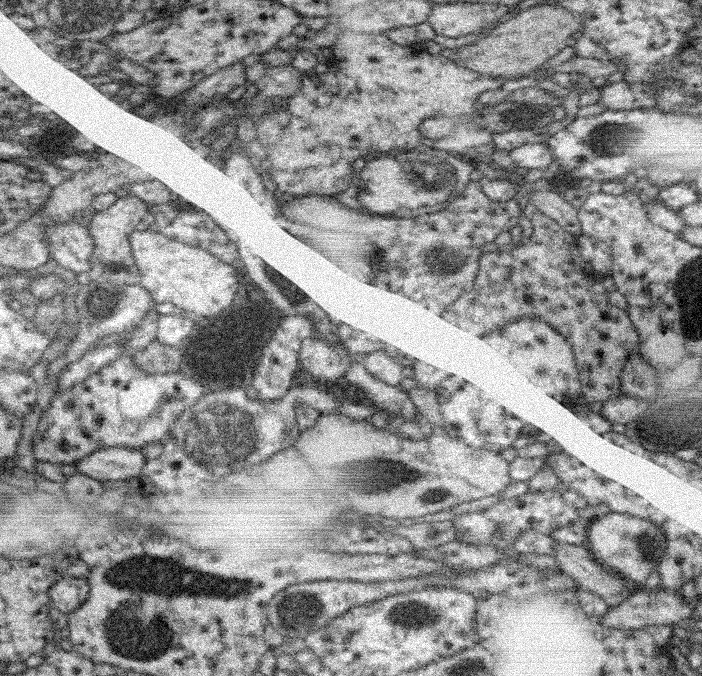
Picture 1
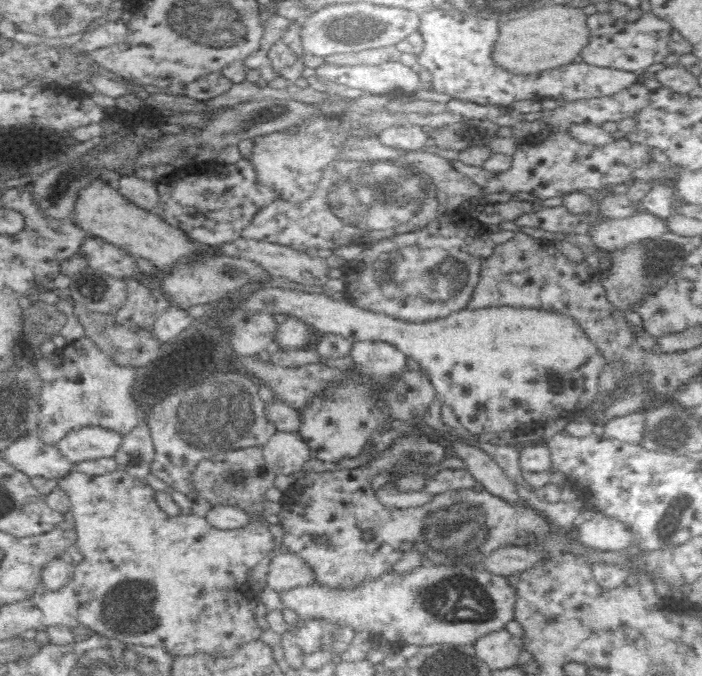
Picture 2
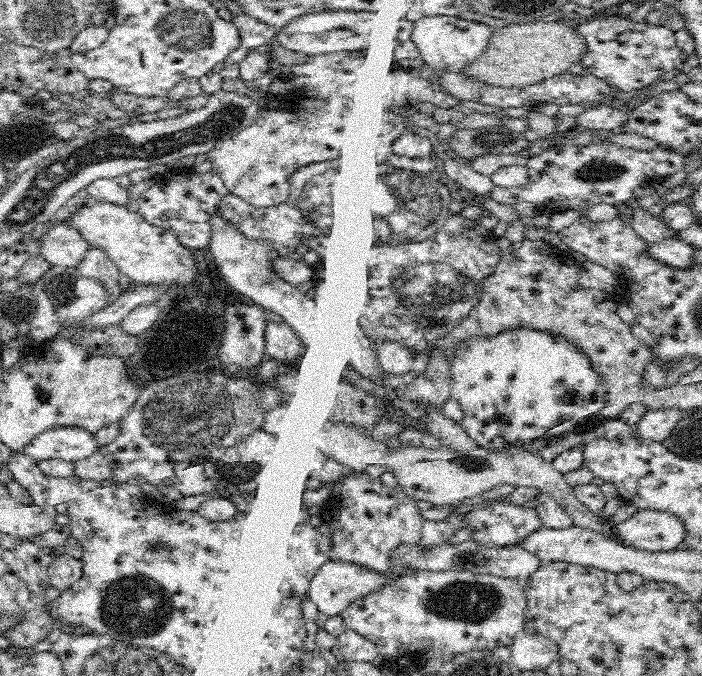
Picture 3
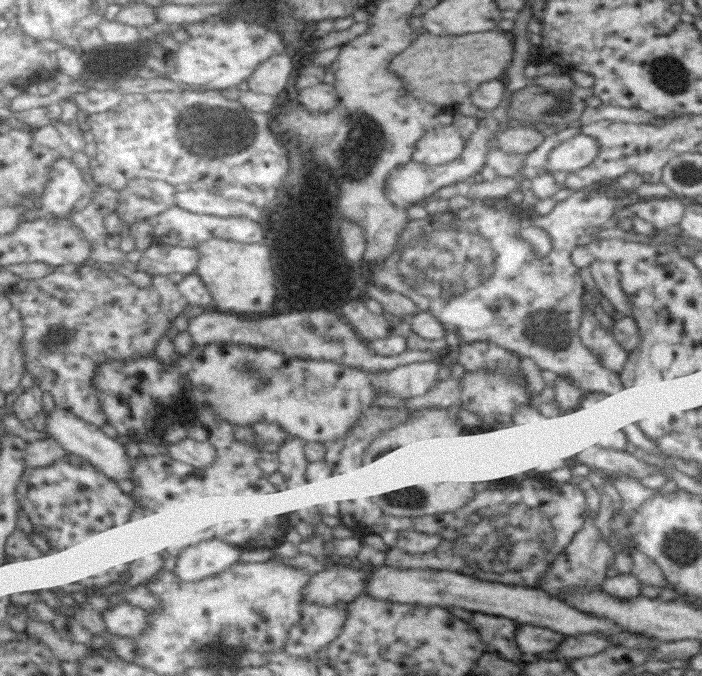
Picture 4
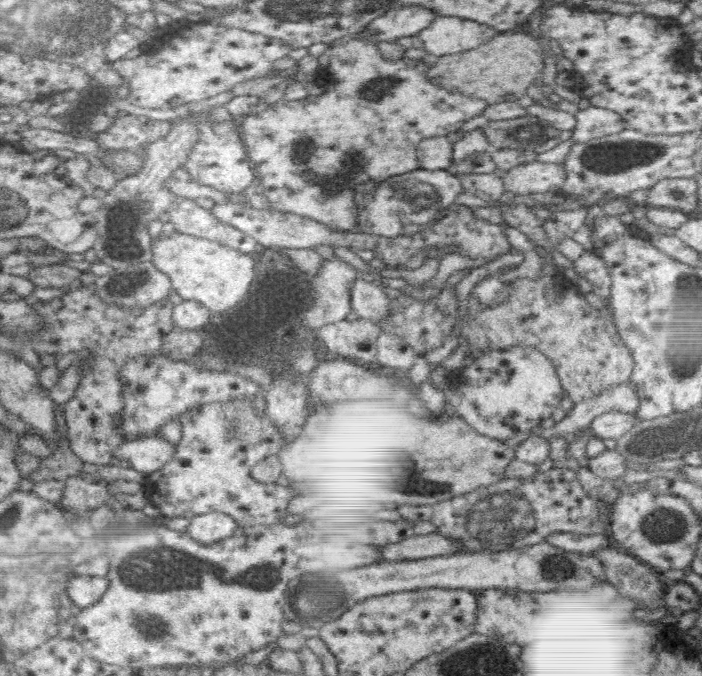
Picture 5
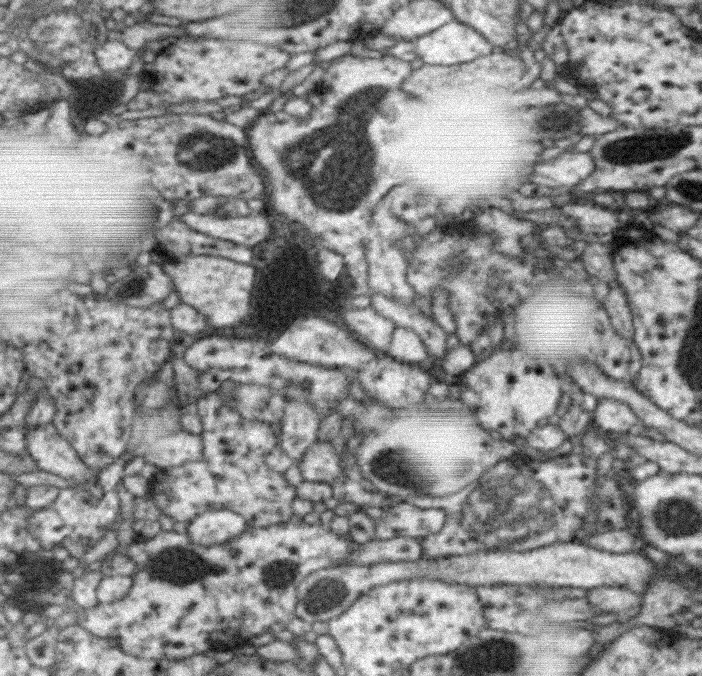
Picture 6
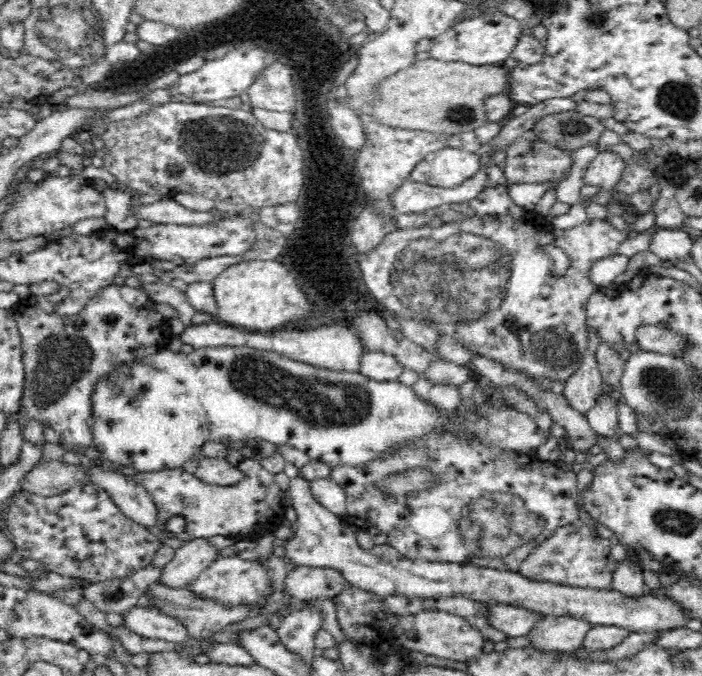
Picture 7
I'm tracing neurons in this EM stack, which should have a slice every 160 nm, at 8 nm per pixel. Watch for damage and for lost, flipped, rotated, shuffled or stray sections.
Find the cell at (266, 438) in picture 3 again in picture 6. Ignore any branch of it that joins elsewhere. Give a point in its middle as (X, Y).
(320, 464)

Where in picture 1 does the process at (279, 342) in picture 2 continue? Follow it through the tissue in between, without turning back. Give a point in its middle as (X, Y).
(328, 364)

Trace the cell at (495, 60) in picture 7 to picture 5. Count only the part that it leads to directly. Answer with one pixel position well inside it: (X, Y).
(444, 36)

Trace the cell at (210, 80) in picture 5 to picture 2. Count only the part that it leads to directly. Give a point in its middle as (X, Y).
(182, 27)

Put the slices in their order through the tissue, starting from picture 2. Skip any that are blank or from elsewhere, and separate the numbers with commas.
2, 3, 1, 5, 6, 4, 7

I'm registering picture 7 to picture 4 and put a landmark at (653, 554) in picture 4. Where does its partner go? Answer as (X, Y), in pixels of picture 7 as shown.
(646, 530)

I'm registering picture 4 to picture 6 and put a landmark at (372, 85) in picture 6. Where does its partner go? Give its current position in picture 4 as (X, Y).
(375, 58)

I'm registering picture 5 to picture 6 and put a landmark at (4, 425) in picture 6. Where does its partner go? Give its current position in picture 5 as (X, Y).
(12, 417)

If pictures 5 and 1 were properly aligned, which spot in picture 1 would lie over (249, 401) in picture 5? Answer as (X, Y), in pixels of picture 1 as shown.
(240, 415)

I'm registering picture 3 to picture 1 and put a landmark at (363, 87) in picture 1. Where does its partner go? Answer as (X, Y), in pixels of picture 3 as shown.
(321, 103)

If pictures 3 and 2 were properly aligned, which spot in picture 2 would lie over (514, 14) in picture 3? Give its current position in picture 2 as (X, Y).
(517, 8)

